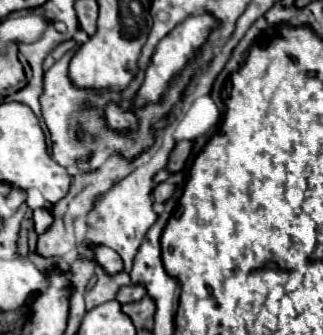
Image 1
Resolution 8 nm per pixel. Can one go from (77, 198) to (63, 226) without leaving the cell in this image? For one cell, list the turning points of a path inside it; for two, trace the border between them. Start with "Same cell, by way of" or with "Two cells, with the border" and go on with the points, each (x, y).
Same cell, by way of (68, 214)

